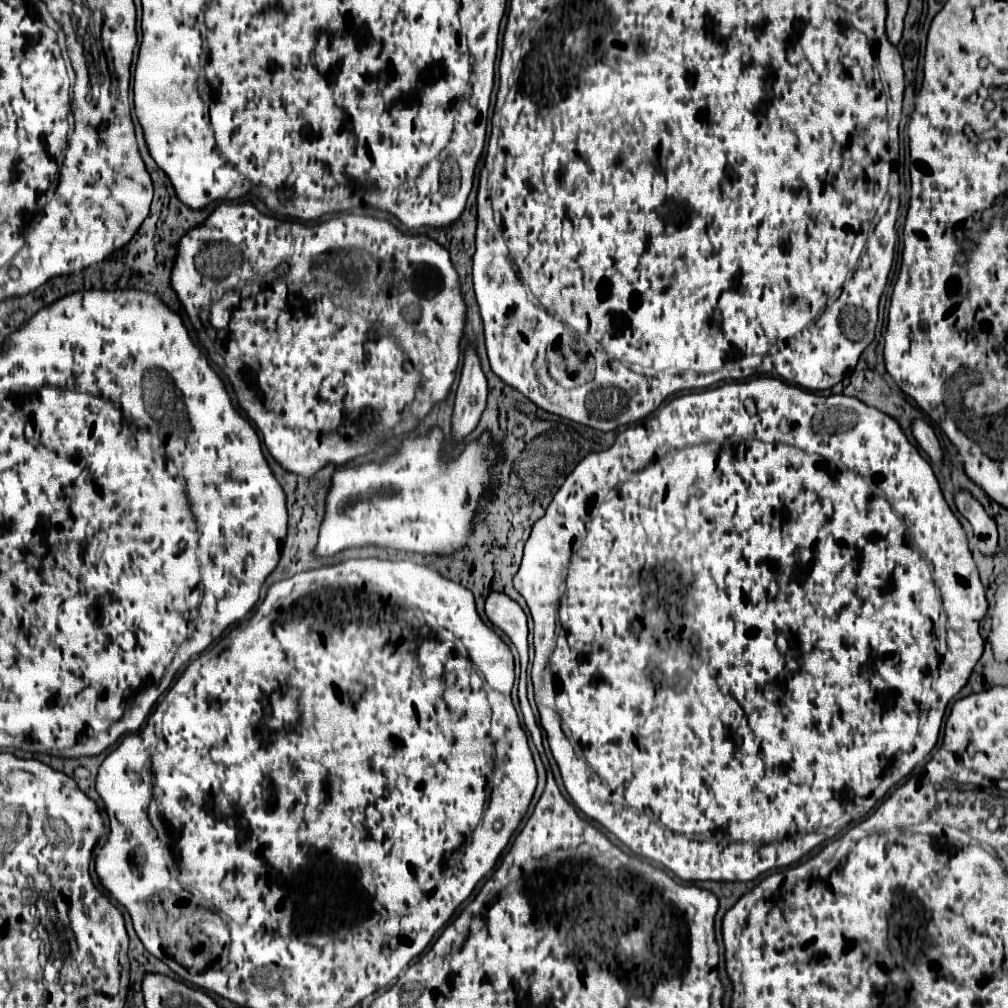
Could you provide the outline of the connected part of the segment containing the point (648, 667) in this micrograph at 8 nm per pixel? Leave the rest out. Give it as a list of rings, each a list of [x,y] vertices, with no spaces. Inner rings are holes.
[[[757,377],[745,383],[725,383],[715,389],[677,395],[669,403],[659,407],[659,411],[655,411],[651,417],[619,433],[619,437],[607,451],[589,453],[565,479],[561,489],[555,493],[551,505],[547,507],[547,513],[533,525],[531,537],[525,543],[521,567],[515,575],[515,589],[523,595],[529,607],[529,613],[533,617],[533,645],[535,645],[533,685],[537,689],[535,701],[541,717],[541,727],[547,733],[547,741],[559,765],[567,793],[589,819],[601,823],[611,833],[614,837],[611,839],[623,852],[631,857],[639,857],[641,861],[647,861],[653,867],[663,869],[671,878],[686,885],[695,885],[707,879],[709,881],[753,881],[765,871],[797,863],[803,855],[811,853],[817,845],[822,845],[823,841],[835,837],[851,823],[863,819],[877,805],[877,801],[881,801],[887,795],[887,791],[891,791],[897,783],[909,777],[909,773],[917,767],[917,763],[927,761],[931,757],[931,751],[937,745],[939,729],[949,701],[963,689],[973,667],[983,655],[985,641],[979,633],[979,621],[987,615],[987,609],[989,609],[985,587],[979,579],[979,569],[973,561],[967,535],[959,519],[945,503],[931,465],[921,457],[919,449],[913,443],[909,443],[901,425],[893,417],[881,413],[875,407],[865,405],[857,397],[847,397],[847,395],[821,397],[797,385],[787,385],[785,381],[775,377]],[[721,417],[737,417],[737,433],[729,433],[729,437],[721,437]],[[545,669],[549,669],[553,675],[555,707],[543,705],[539,701],[539,677],[545,673]]]

